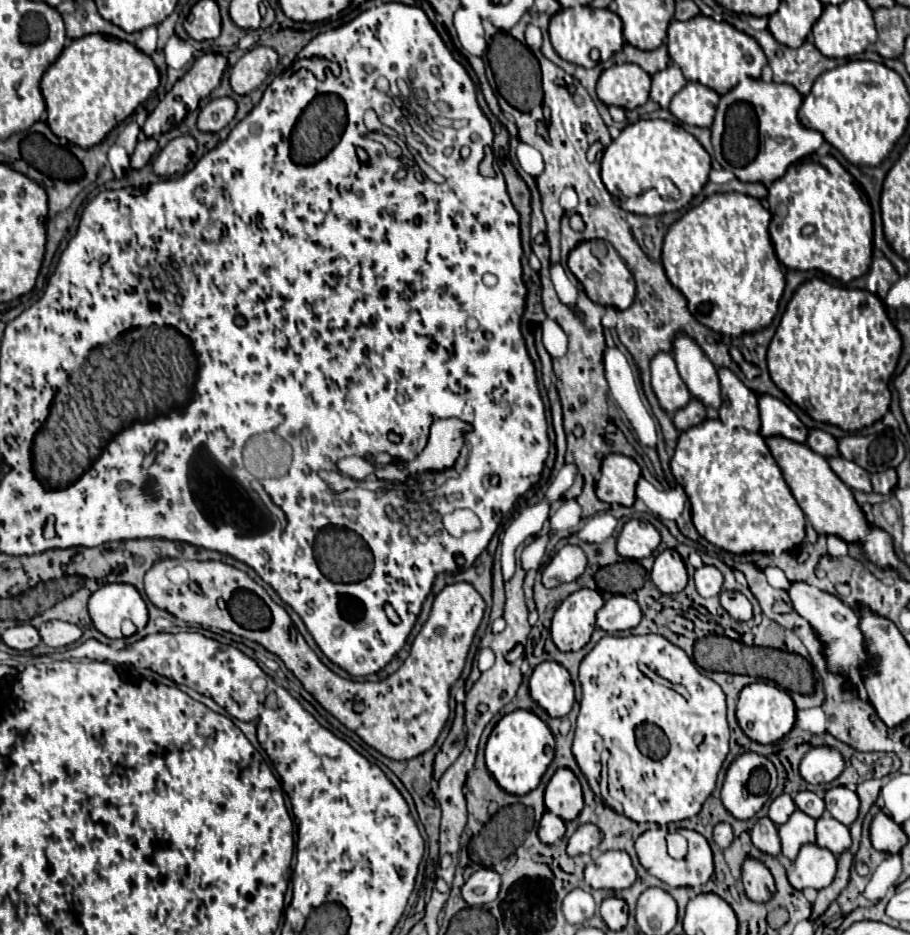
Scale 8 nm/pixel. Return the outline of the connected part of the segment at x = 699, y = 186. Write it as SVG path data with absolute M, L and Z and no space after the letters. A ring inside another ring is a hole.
M639 120L635 124L629 124L625 130L621 130L619 138L615 138L605 148L601 158L601 178L609 194L613 196L613 202L631 214L643 216L661 216L687 206L703 190L709 170L711 156L695 140L695 136L667 120Z

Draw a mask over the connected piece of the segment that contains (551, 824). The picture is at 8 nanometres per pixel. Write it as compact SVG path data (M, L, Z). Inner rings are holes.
M547 810L541 818L541 824L539 824L539 838L545 844L553 844L559 838L563 838L563 834L565 834L565 822L557 814Z

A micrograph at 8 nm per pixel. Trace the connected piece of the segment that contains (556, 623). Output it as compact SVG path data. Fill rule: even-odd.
M581 588L569 594L555 610L551 622L551 636L561 652L581 650L595 630L595 614L603 606L603 598L597 590Z

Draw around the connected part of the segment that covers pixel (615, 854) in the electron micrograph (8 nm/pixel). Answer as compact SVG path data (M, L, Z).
M609 850L597 856L585 868L585 882L591 888L623 890L629 888L637 878L637 872L631 864L631 858L623 850Z

